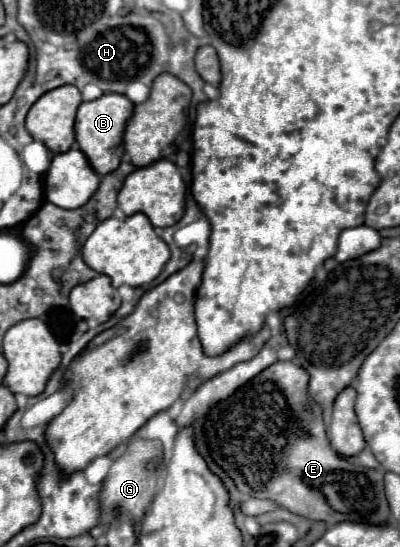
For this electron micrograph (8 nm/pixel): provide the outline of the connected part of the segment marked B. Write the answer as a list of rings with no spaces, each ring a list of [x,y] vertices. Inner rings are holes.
[[[106,93],[94,101],[86,101],[78,107],[76,115],[76,143],[80,151],[88,157],[90,165],[96,173],[106,175],[118,169],[120,155],[124,153],[122,137],[130,119],[130,113],[134,113],[134,103],[126,95],[118,93]]]

